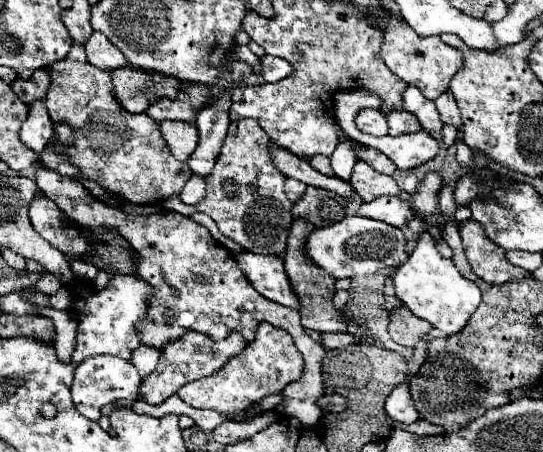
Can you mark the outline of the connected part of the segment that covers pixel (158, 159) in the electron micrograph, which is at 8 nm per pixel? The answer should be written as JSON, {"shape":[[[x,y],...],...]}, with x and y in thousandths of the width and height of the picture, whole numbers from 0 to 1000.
{"shape":[[[134,93],[123,128],[112,137],[98,137],[90,146],[90,168],[94,168],[94,186],[90,186],[87,217],[83,217],[90,257],[101,270],[109,270],[109,265],[123,270],[138,288],[138,319],[127,323],[123,350],[138,367],[149,372],[153,389],[175,398],[179,407],[186,407],[201,425],[215,429],[219,438],[227,438],[234,447],[249,447],[249,451],[289,451],[289,447],[304,442],[308,434],[333,425],[333,416],[355,385],[352,372],[344,367],[344,358],[330,358],[319,350],[308,319],[300,314],[293,274],[274,265],[271,252],[238,252],[212,226],[201,159],[168,146],[157,133],[153,102]]]}

